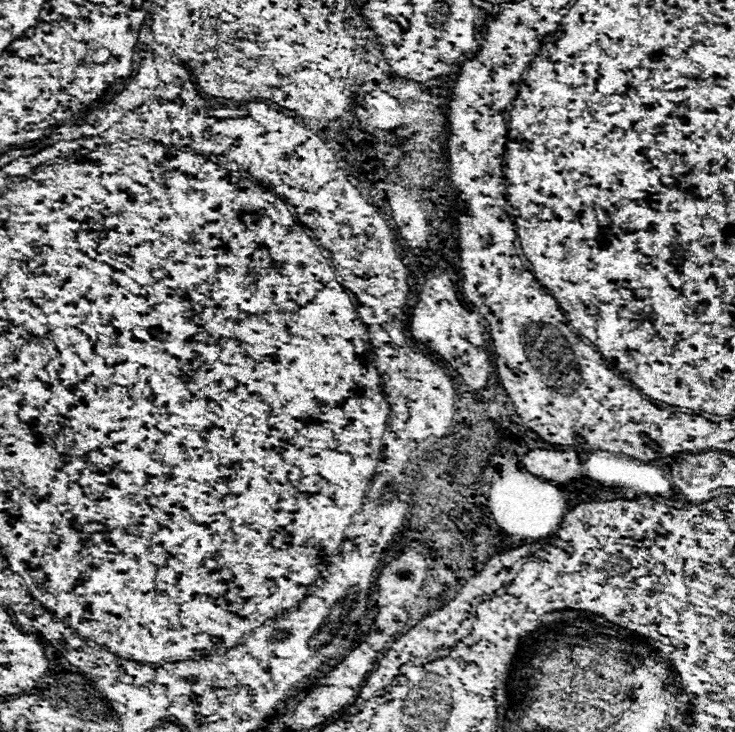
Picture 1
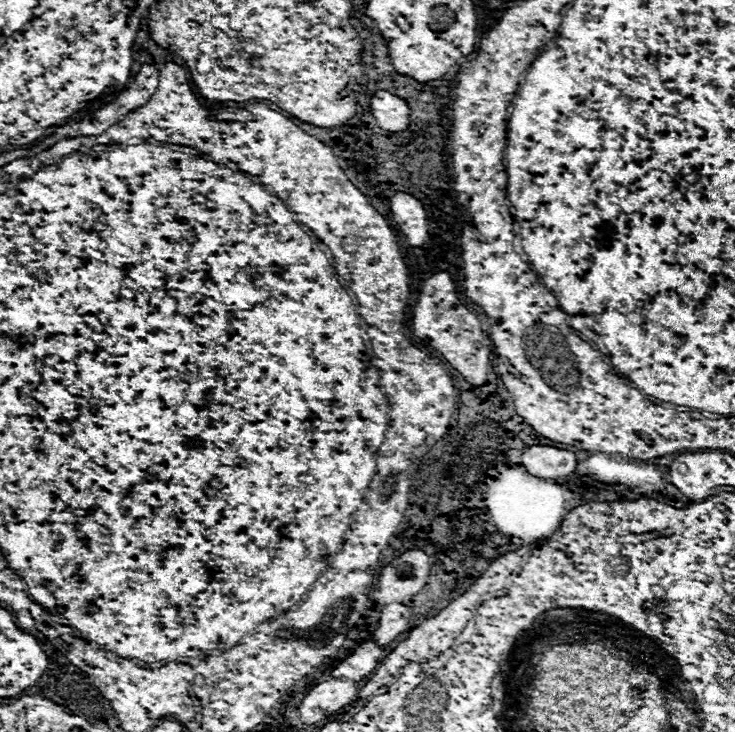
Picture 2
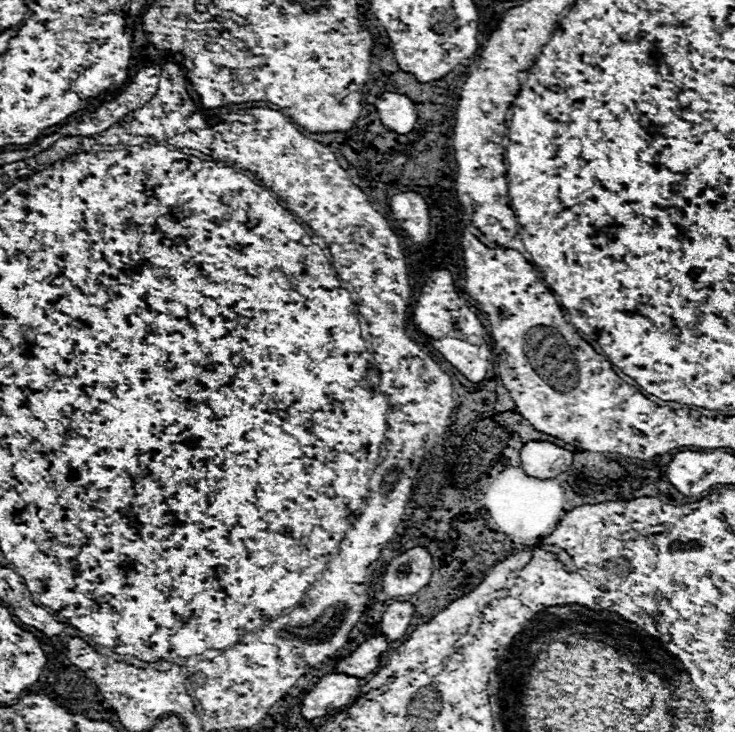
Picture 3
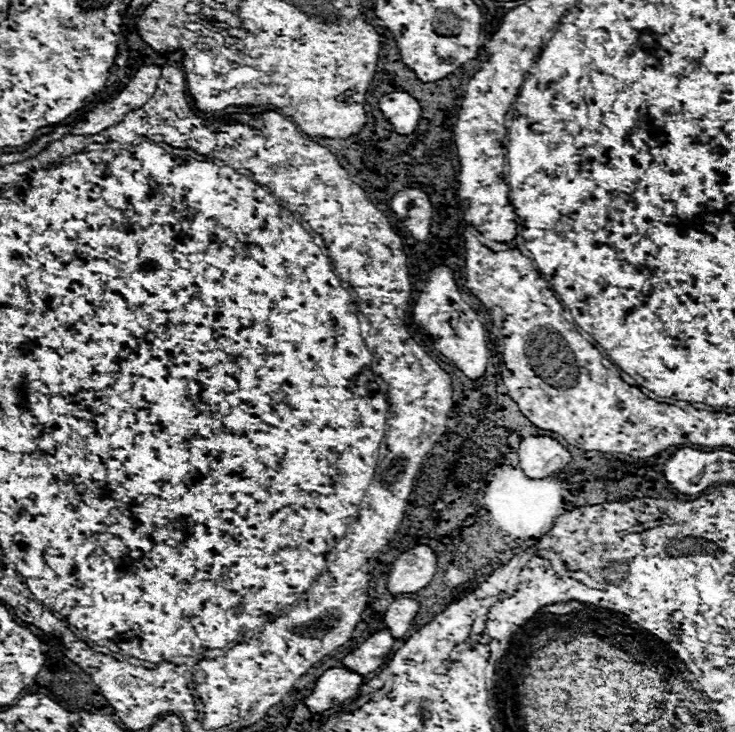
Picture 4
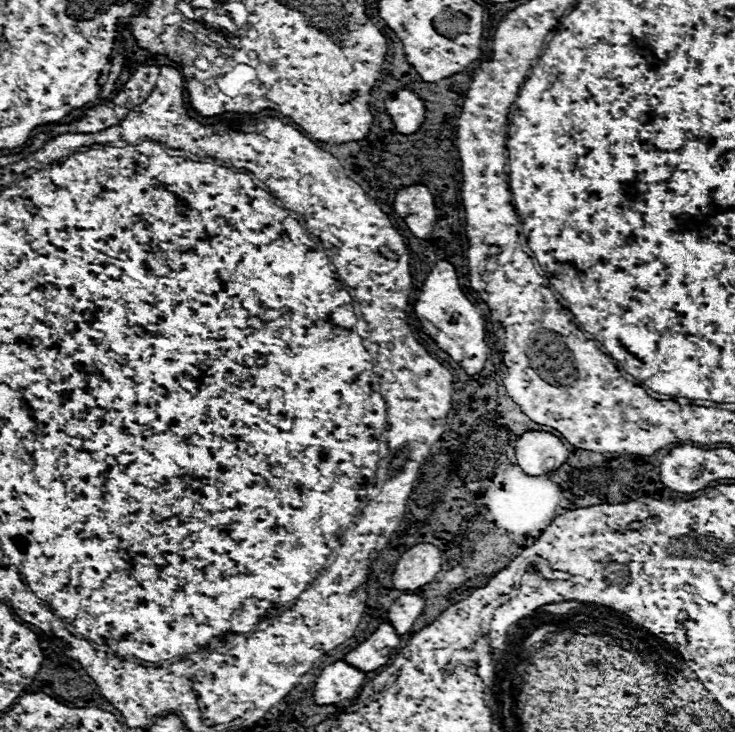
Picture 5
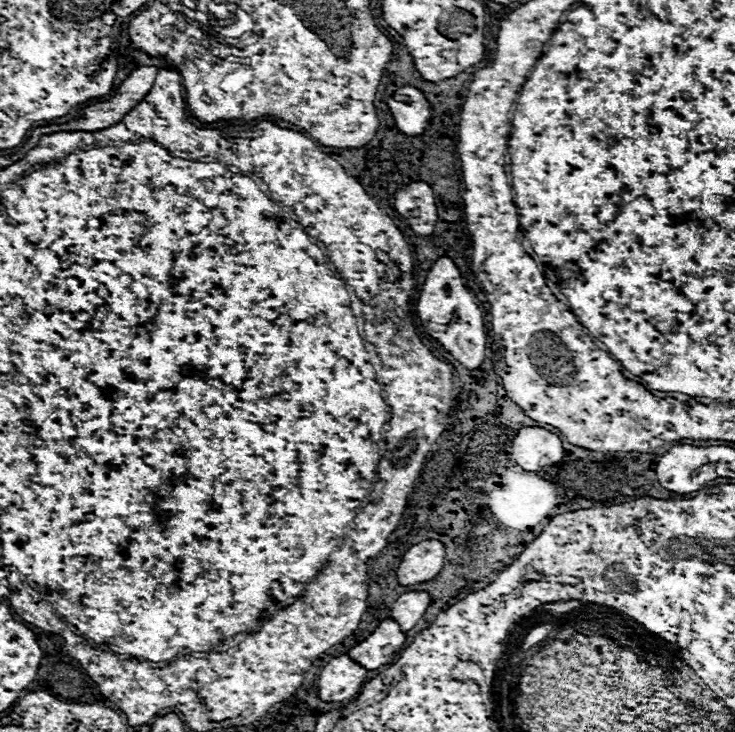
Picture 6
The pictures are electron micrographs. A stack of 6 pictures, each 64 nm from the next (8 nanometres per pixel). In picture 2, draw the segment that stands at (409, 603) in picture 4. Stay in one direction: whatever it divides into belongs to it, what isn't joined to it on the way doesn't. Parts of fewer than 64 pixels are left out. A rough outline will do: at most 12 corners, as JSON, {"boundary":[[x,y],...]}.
{"boundary":[[388,604],[380,614],[374,642],[386,646],[408,630],[412,610]]}

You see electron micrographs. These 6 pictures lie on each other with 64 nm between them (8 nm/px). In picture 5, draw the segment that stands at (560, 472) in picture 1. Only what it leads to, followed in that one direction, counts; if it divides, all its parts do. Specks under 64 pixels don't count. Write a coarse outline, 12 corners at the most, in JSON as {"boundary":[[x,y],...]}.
{"boundary":[[528,430],[516,440],[528,476],[556,470],[568,458],[562,440]]}

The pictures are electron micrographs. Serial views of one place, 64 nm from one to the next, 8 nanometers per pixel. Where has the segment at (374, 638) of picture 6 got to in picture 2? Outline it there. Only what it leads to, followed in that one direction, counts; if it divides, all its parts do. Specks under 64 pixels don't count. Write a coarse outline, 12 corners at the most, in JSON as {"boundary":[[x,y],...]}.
{"boundary":[[364,642],[332,670],[360,682],[378,668],[384,648]]}

